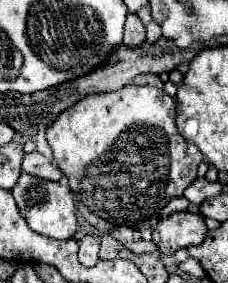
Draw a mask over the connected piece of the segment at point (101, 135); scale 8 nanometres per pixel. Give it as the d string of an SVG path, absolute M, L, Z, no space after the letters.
M128 85L116 93L100 93L84 97L76 105L68 107L46 129L48 145L54 153L58 169L68 177L68 185L74 195L98 217L108 223L132 229L150 229L152 221L158 221L160 209L196 179L196 169L204 161L196 145L188 145L176 129L176 101L156 87Z

